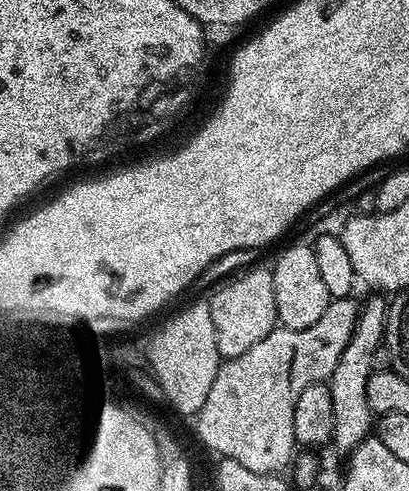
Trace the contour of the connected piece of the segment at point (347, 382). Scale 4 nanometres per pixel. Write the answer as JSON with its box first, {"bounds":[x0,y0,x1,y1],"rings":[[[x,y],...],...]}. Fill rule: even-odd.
{"bounds":[328,295,388,455],"rings":[[[372,295],[372,298],[362,305],[362,316],[359,318],[356,331],[346,351],[342,351],[342,359],[338,359],[338,367],[334,367],[328,385],[334,403],[334,427],[330,441],[331,444],[336,444],[337,451],[344,453],[343,455],[351,454],[353,449],[357,449],[374,429],[374,414],[366,399],[366,387],[368,378],[373,374],[371,357],[385,340],[384,320],[388,317],[388,309],[384,306],[383,299],[385,300],[383,296]]]}

